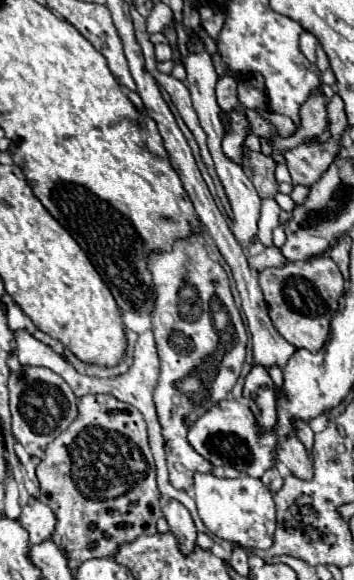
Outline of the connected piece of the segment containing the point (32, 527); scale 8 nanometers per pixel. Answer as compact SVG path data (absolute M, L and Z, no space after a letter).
M39 500L33 504L23 506L21 512L21 526L29 532L31 544L41 544L43 540L49 540L55 532L55 514L49 506L43 506Z

